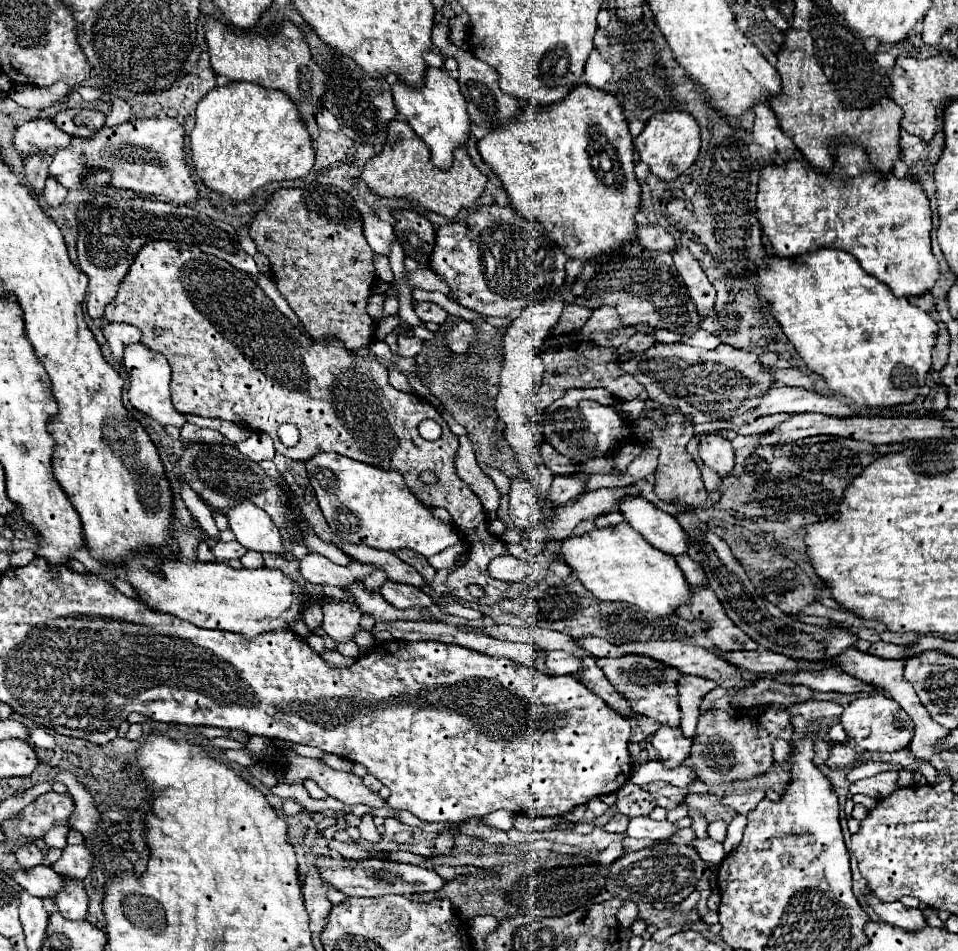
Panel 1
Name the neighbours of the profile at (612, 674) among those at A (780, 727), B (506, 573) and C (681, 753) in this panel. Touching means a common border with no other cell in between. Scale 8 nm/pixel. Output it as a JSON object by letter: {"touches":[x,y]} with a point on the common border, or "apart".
{"A":"apart","B":"apart","C":{"touches":[670,726]}}

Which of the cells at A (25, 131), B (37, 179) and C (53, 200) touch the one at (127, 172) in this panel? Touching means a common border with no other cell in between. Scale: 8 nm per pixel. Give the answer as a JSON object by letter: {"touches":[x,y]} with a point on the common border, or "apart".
{"A":{"touches":[63,147]},"B":{"touches":[49,165]},"C":{"touches":[58,182]}}

